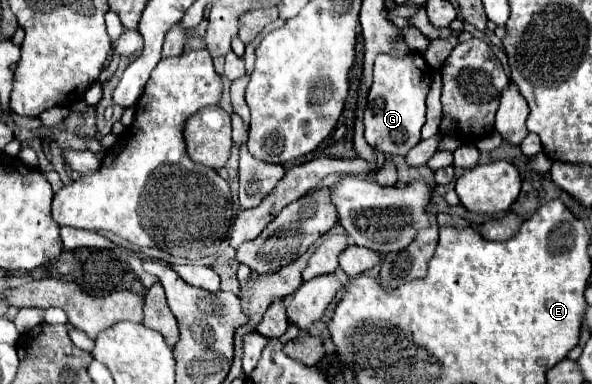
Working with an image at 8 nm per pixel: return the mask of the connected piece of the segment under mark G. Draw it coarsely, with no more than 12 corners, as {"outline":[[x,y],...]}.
{"outline":[[376,57],[364,137],[386,155],[420,141],[432,77]]}

